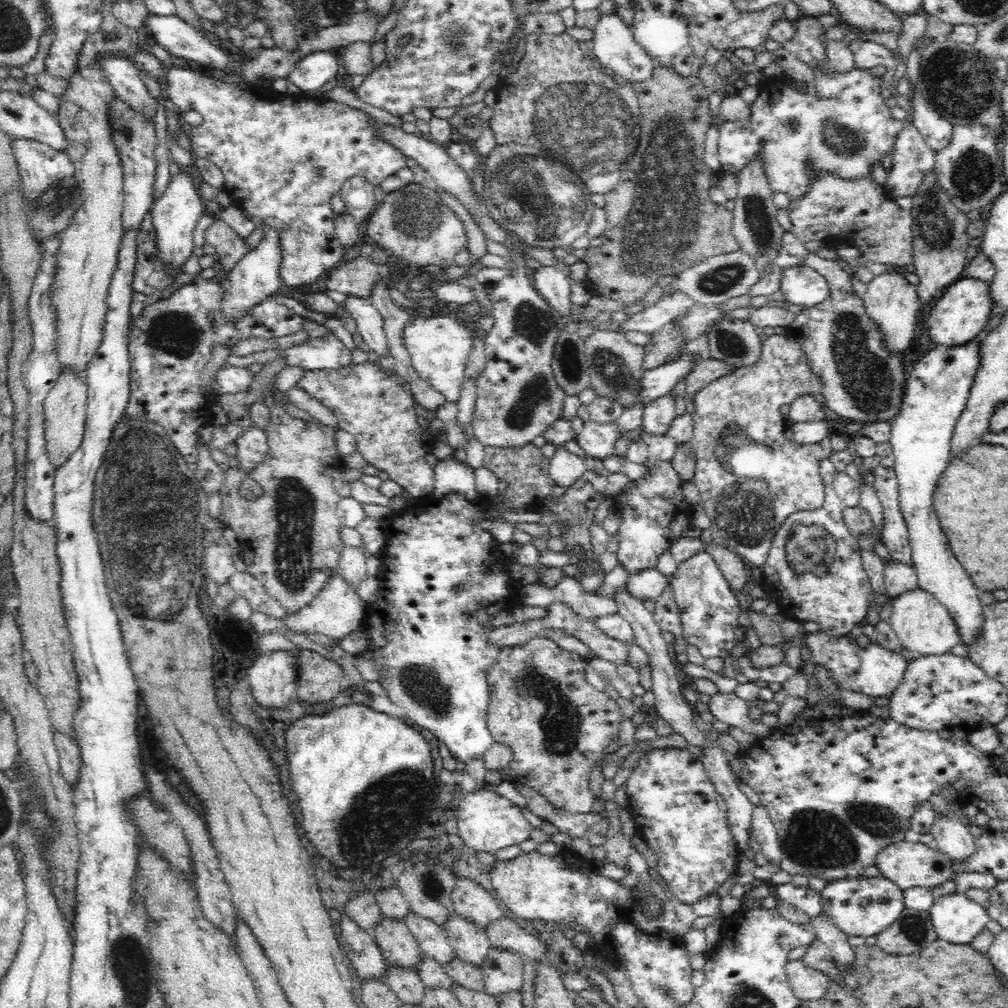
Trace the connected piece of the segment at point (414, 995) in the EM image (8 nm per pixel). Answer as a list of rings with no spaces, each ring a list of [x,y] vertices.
[[[388,966],[382,980],[404,1004],[421,1004],[426,987],[416,969]]]

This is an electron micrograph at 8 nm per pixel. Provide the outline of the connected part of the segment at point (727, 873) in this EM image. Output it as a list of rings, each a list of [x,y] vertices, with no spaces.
[[[664,748],[654,749],[650,752],[645,752],[638,760],[637,765],[634,766],[634,770],[630,772],[627,780],[624,783],[627,796],[629,797],[629,803],[626,808],[631,818],[634,820],[635,830],[652,849],[652,852],[657,857],[657,871],[661,875],[665,883],[671,888],[671,891],[675,894],[676,899],[684,906],[695,906],[700,902],[702,898],[710,897],[712,892],[715,892],[722,886],[723,882],[726,882],[730,876],[734,876],[737,873],[737,866],[739,861],[740,852],[736,848],[733,841],[732,833],[727,819],[727,806],[724,797],[716,790],[714,783],[710,780],[709,775],[706,773],[706,768],[702,765],[699,758],[694,759],[687,749],[684,748]]]

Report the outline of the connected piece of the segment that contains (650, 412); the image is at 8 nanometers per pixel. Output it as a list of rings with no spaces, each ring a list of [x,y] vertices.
[[[671,392],[652,400],[643,408],[642,429],[652,436],[664,436],[677,418],[674,411],[676,397]]]

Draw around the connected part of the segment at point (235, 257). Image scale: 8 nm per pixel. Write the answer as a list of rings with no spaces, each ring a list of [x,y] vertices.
[[[216,217],[216,220],[206,228],[205,241],[215,248],[220,255],[220,263],[223,266],[218,275],[219,280],[226,282],[226,277],[235,268],[238,261],[248,254],[250,248],[246,244],[246,238],[240,238],[226,222]]]

